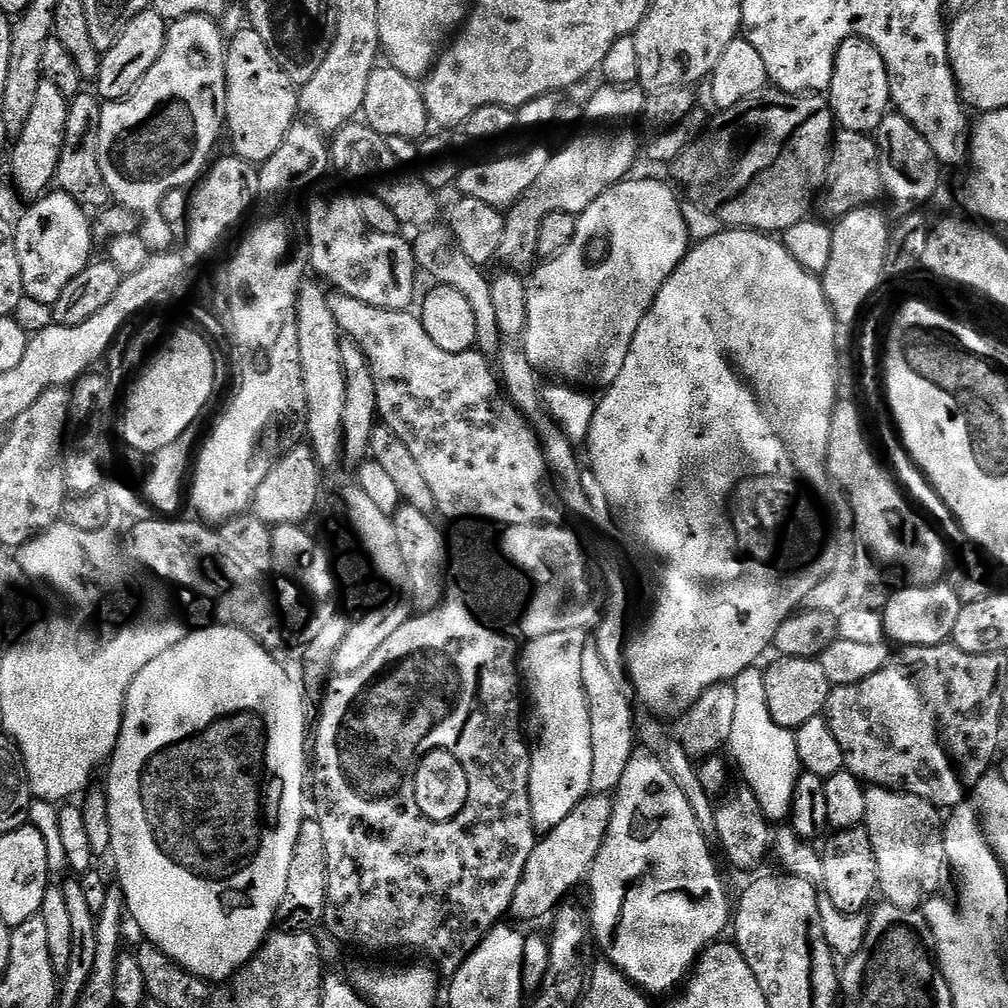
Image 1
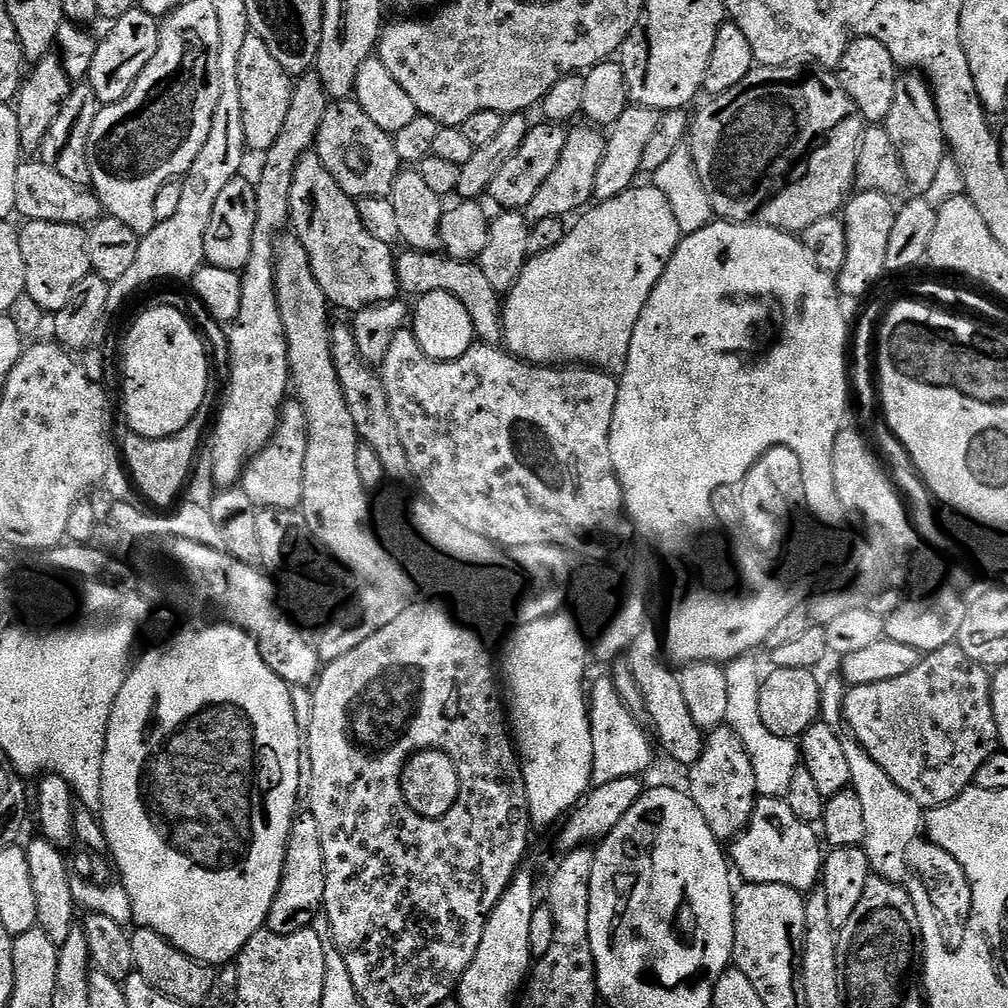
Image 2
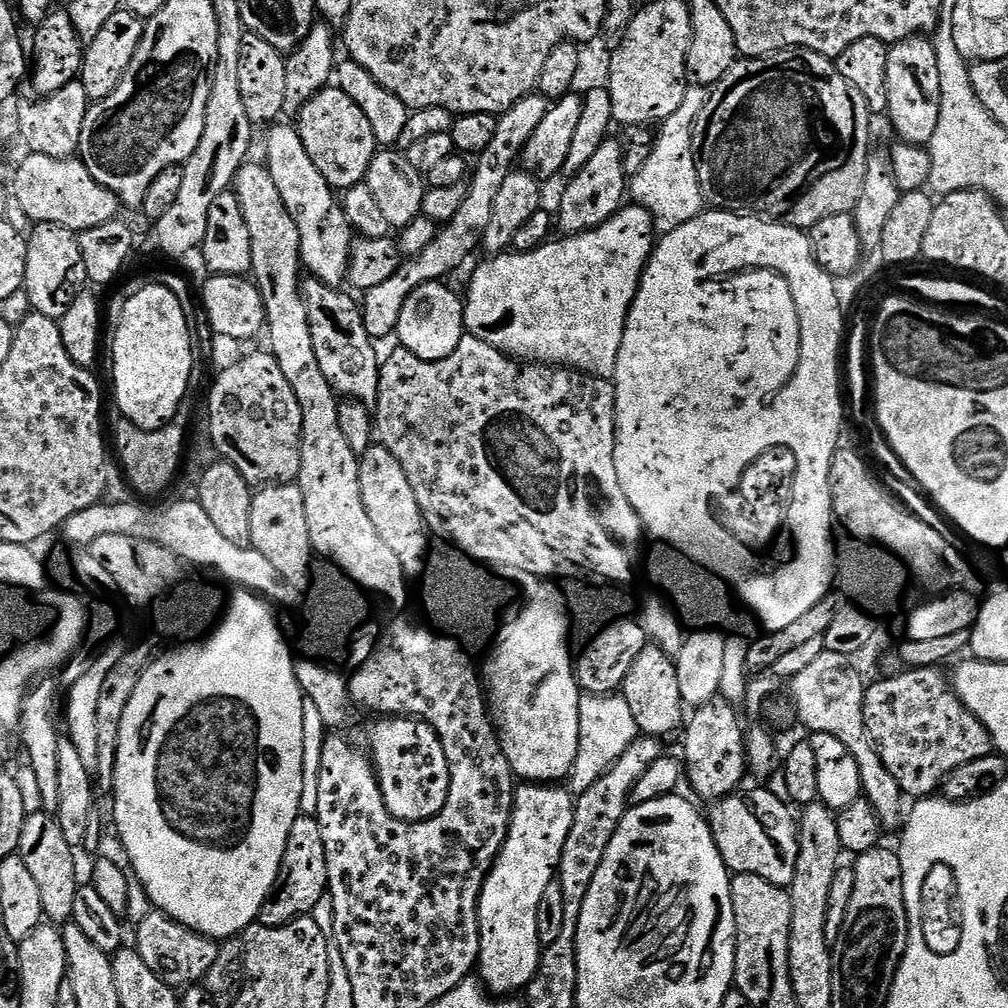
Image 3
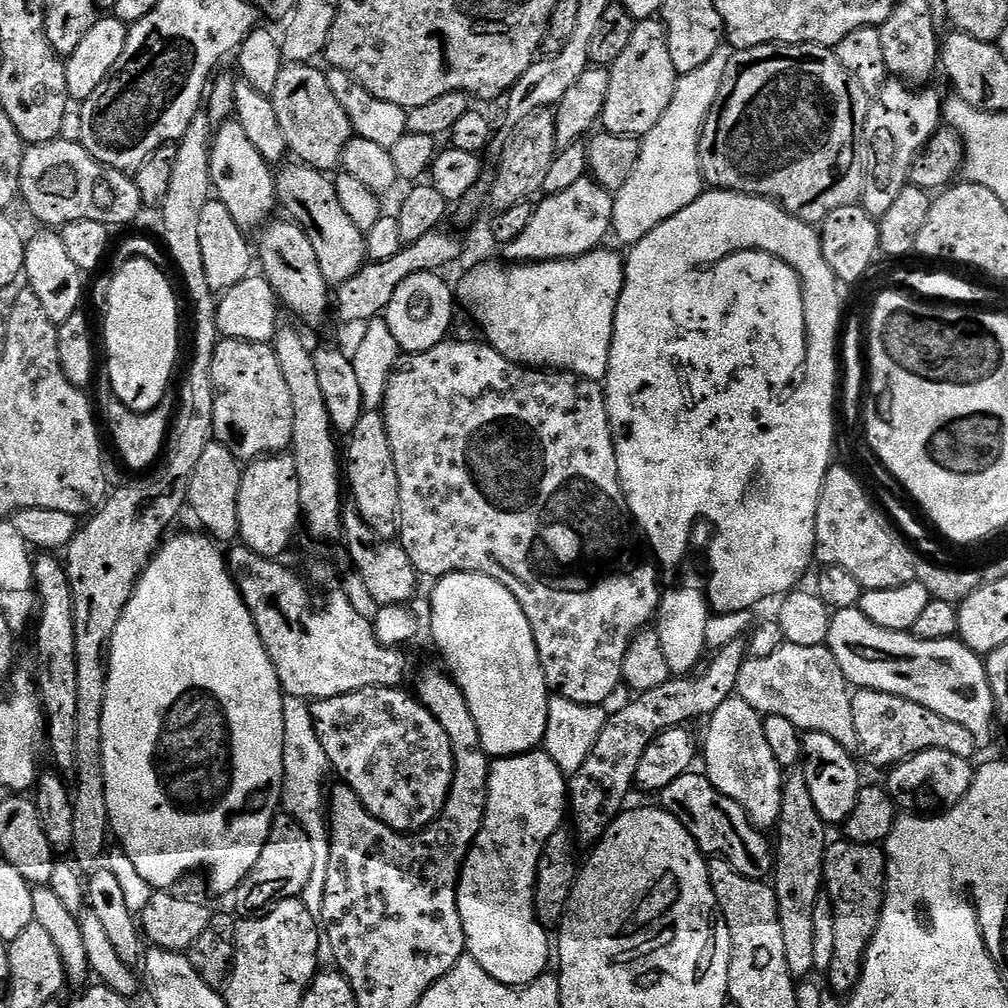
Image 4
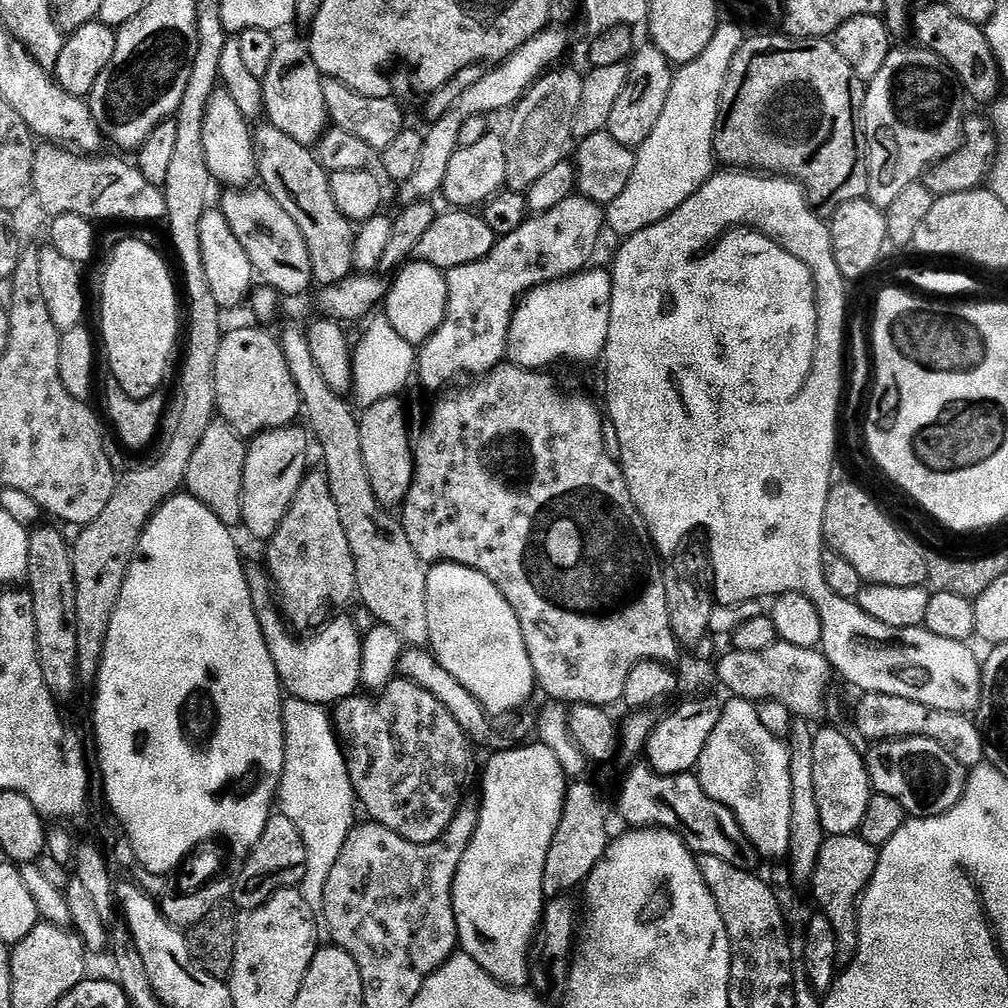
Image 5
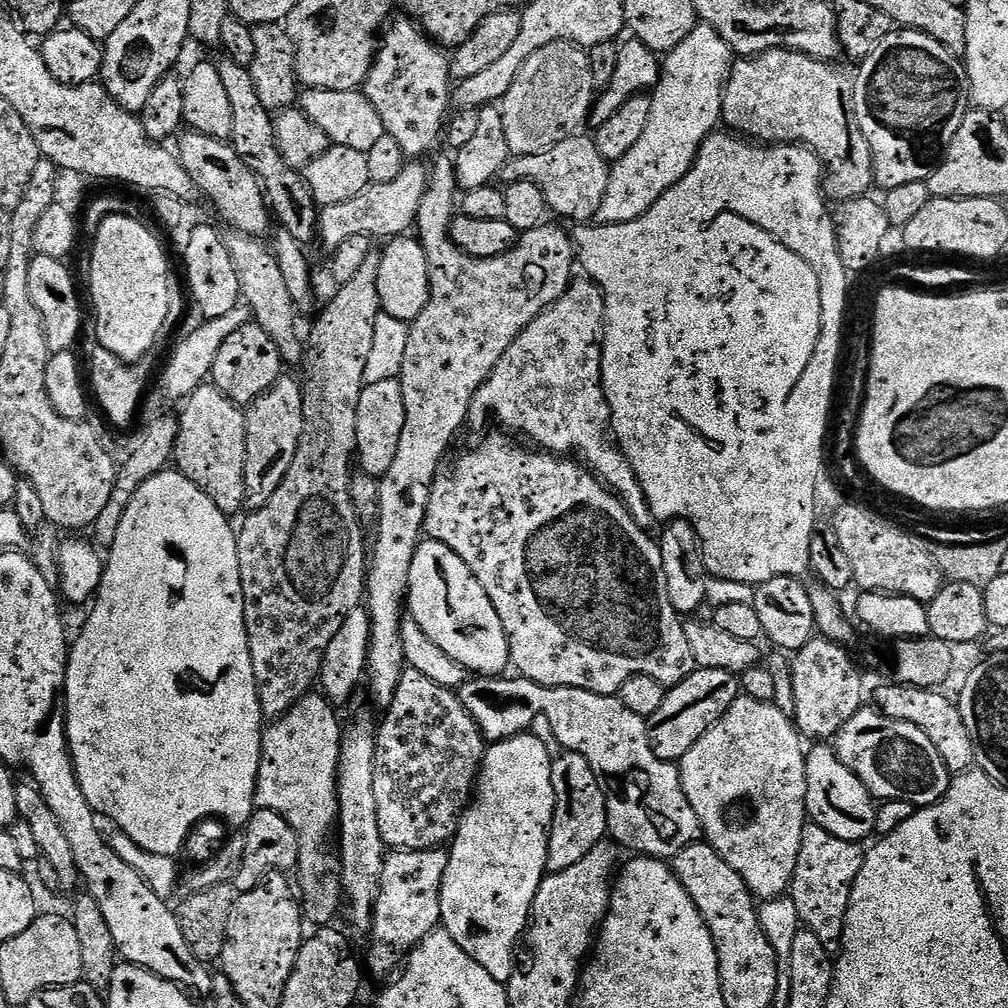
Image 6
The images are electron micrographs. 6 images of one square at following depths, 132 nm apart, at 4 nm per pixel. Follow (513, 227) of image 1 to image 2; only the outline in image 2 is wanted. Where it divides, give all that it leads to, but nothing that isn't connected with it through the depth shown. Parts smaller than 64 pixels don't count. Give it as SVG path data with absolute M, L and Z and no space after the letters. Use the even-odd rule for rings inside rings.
M573 127L569 131L566 147L562 150L562 158L558 158L558 166L554 166L550 178L542 182L538 194L534 194L534 199L530 201L530 206L526 210L529 221L535 222L547 216L568 218L575 208L583 209L593 199L594 174L598 174L598 162L602 162L606 136L599 127L585 127Z

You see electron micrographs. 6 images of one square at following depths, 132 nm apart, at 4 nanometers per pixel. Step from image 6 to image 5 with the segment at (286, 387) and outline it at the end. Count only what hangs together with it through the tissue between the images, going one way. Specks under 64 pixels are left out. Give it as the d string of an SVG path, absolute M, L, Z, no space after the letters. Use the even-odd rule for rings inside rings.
M300 426L266 429L255 433L247 441L246 470L242 478L242 524L260 542L267 542L274 534L274 530L286 516L290 502L294 502L294 494L298 494L298 486L302 486L310 468L310 436L303 427L298 427Z

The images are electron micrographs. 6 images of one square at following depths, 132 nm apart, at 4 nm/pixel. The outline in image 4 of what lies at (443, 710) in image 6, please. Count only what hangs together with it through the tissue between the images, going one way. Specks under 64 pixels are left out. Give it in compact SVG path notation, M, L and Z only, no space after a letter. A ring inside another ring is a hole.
M370 687L360 689L354 693L342 694L338 697L328 697L325 700L311 701L310 707L313 716L313 726L317 730L317 736L321 740L322 748L326 752L326 758L330 765L331 771L340 775L339 779L346 782L352 787L354 792L358 794L358 798L366 806L366 810L374 818L378 818L378 822L382 822L386 826L390 826L396 832L405 834L415 834L433 824L444 811L448 796L452 792L452 779L456 773L456 759L452 753L452 737L446 734L446 730L442 730L442 726L438 722L438 718L434 718L434 714L430 710L426 710L426 706L411 691L403 692L403 687Z

